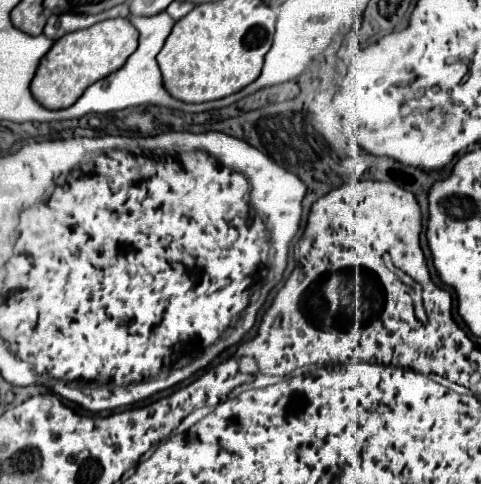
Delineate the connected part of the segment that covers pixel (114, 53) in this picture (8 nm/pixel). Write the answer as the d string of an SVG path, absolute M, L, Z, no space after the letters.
M110 18L86 30L70 32L68 36L56 40L48 54L42 58L30 84L32 96L50 110L68 108L82 96L82 92L88 86L116 72L126 62L126 58L136 50L136 46L138 30L130 24L128 18Z

